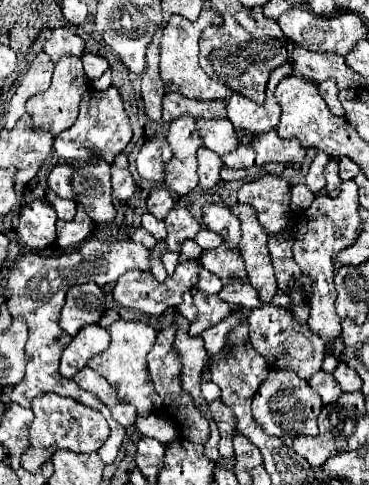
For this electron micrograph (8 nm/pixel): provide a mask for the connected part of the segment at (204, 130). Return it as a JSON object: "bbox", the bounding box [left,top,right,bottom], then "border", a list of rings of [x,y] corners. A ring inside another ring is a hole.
{"bbox":[197,119,239,155],"border":[[[199,119],[197,131],[199,131],[205,147],[215,151],[217,155],[225,155],[225,153],[233,151],[235,147],[239,147],[233,123],[229,119],[211,119],[211,121]]]}

